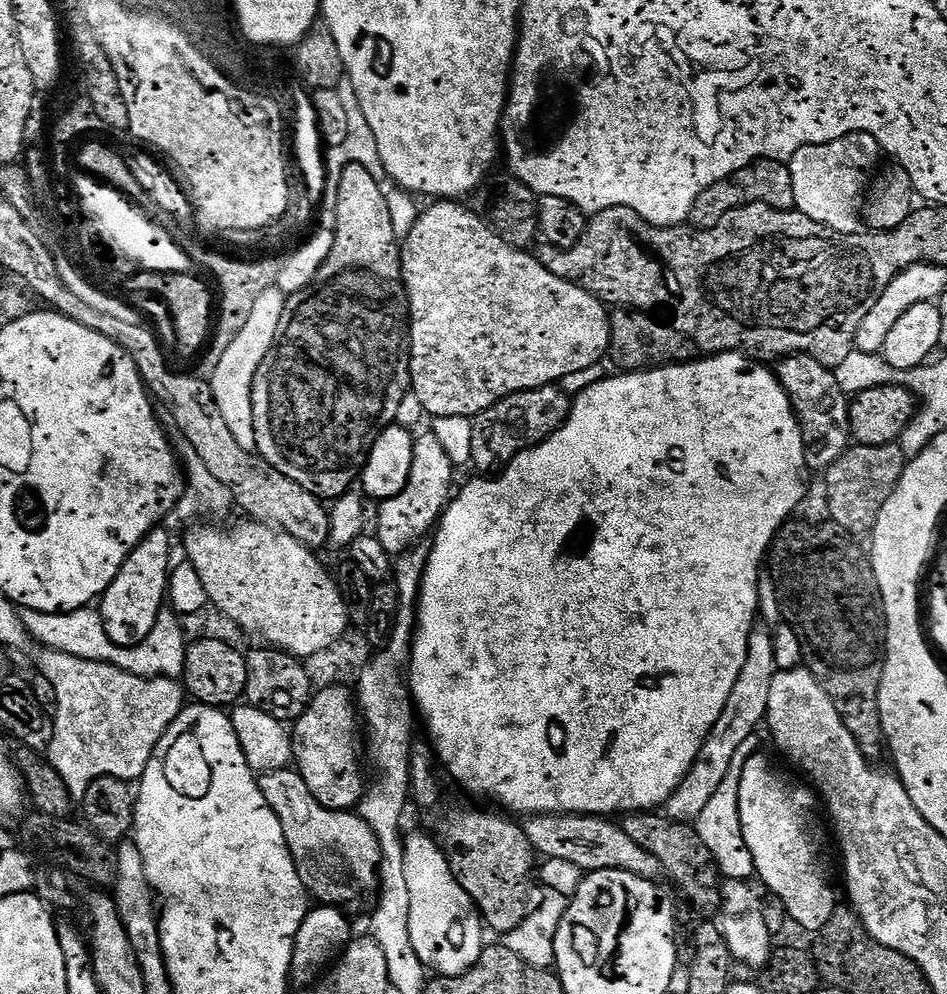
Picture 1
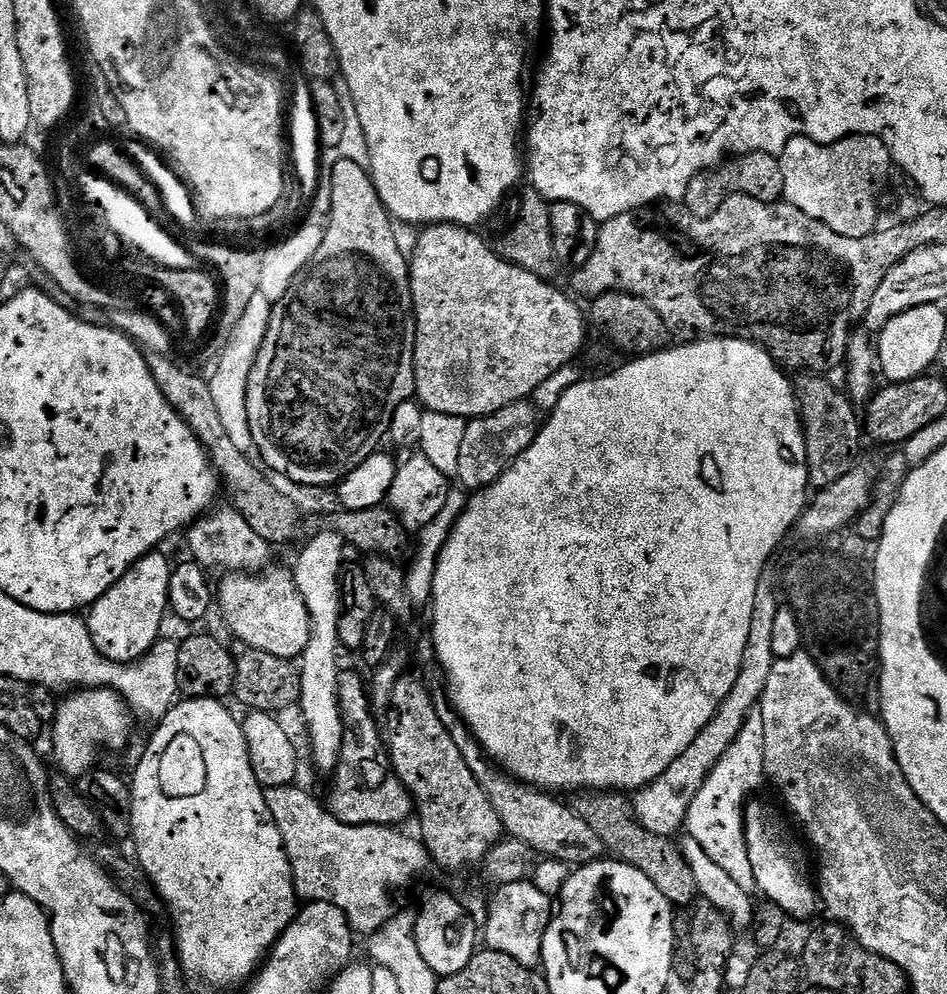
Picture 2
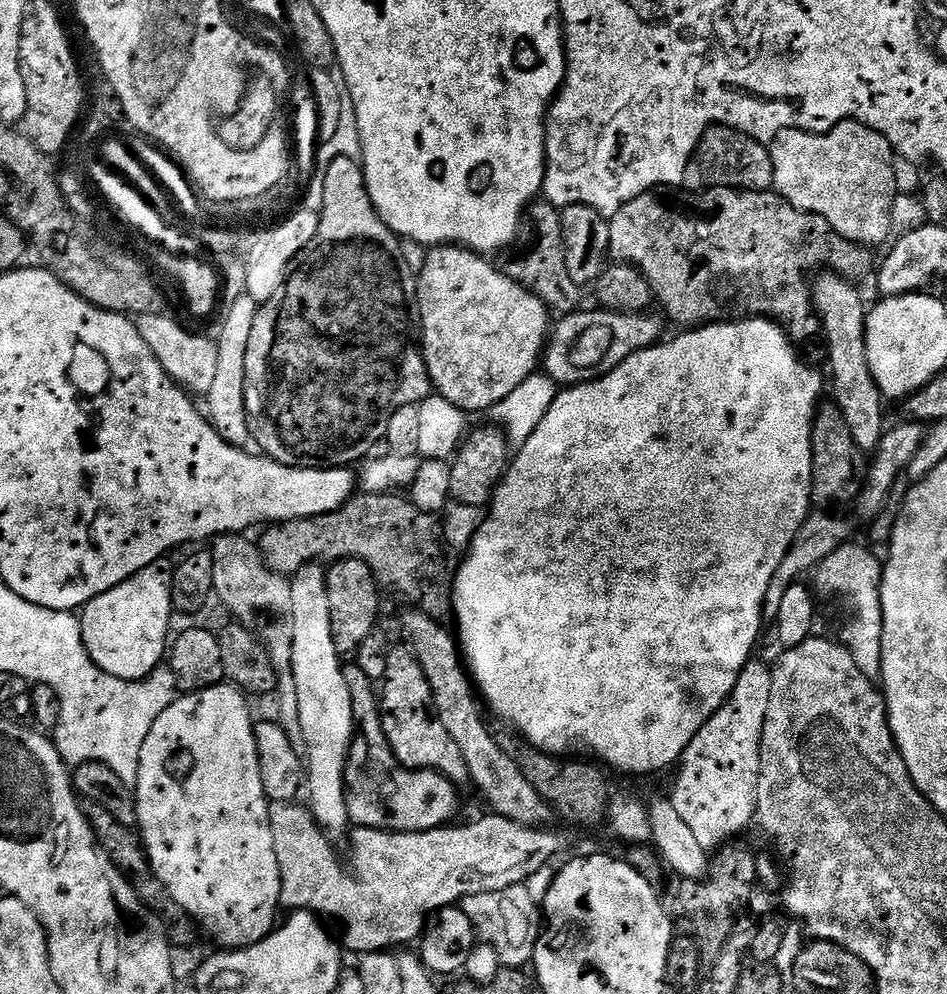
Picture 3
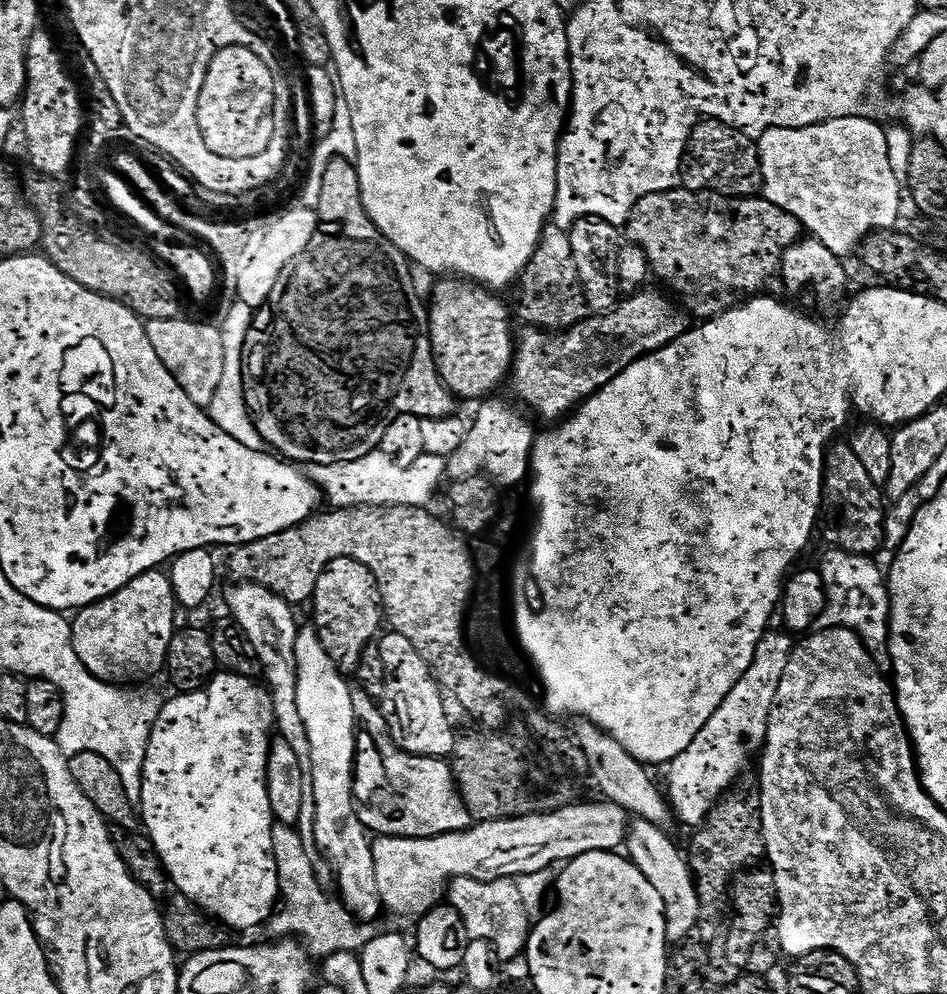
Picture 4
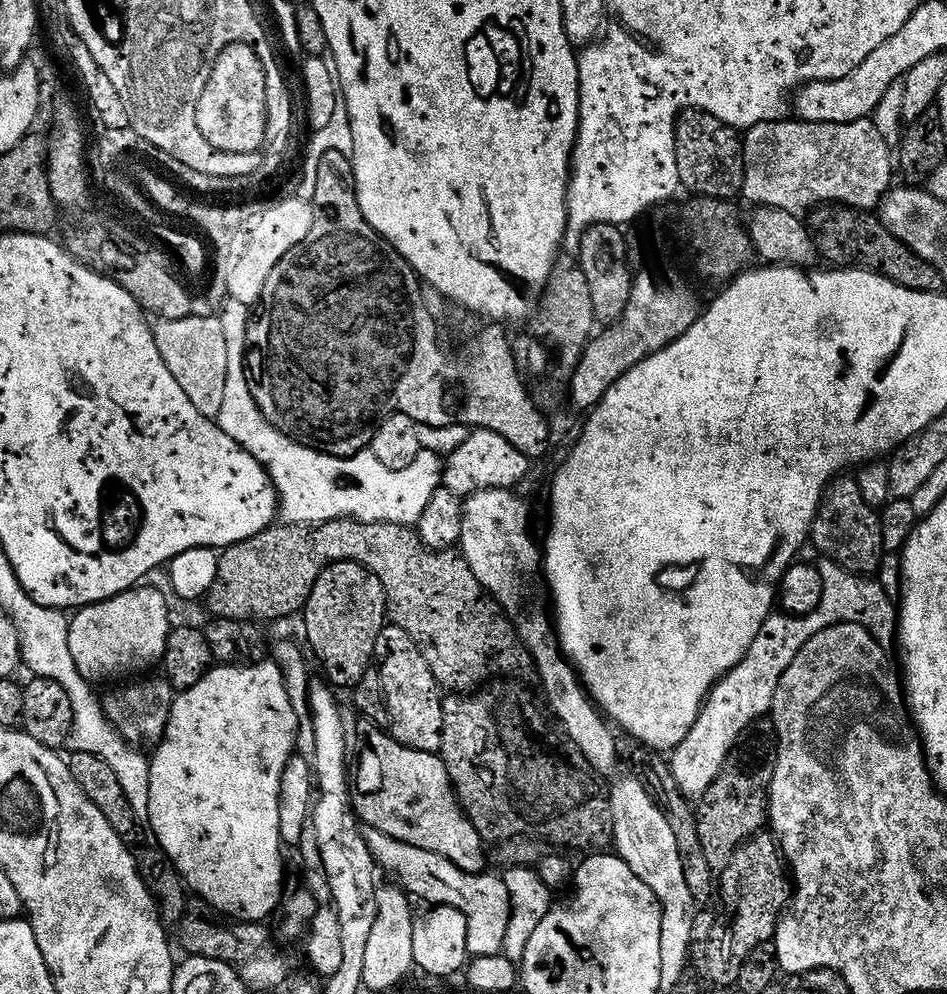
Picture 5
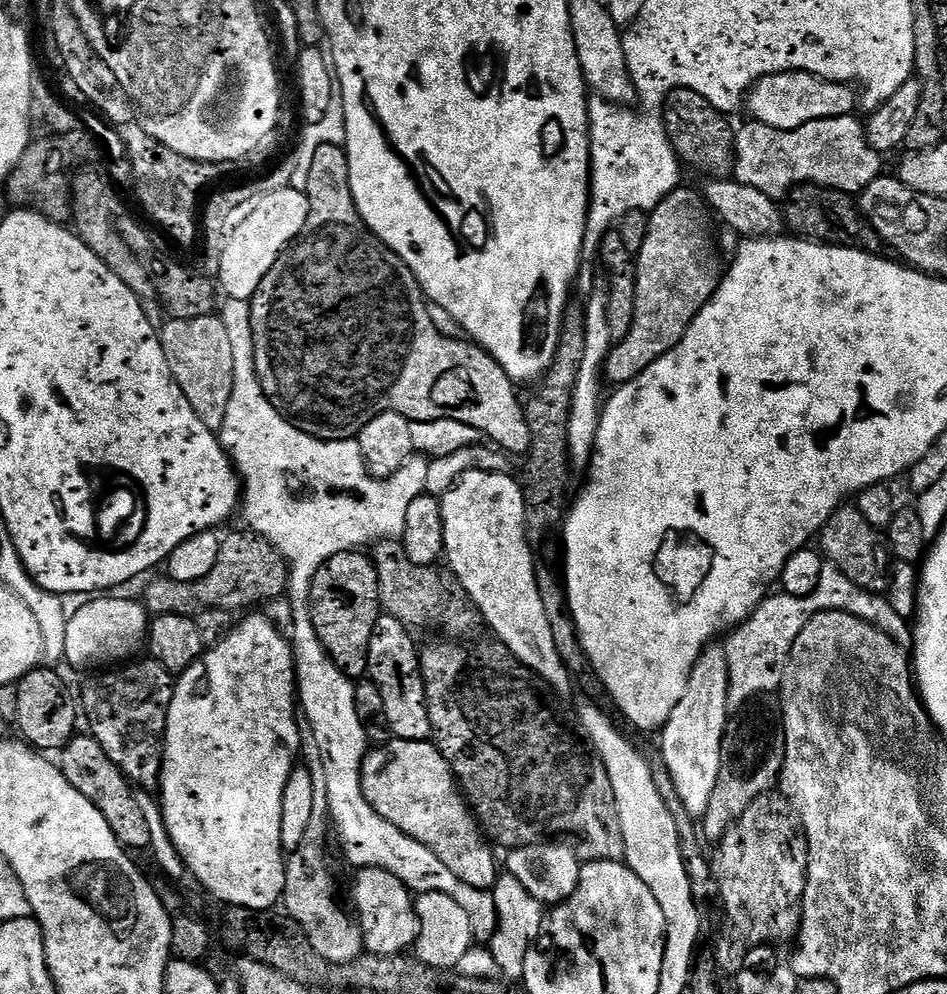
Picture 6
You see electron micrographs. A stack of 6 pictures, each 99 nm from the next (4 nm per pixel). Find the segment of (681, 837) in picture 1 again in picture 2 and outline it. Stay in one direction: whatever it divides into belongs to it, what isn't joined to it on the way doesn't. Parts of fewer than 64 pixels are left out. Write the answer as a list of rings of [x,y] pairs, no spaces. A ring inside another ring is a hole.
[[[585,790],[573,800],[576,801],[571,801],[570,807],[594,829],[598,838],[602,838],[605,849],[615,859],[623,860],[625,864],[642,870],[642,874],[646,874],[646,878],[650,878],[650,882],[658,886],[658,890],[673,906],[677,909],[684,908],[697,899],[694,874],[684,861],[679,847],[667,836],[647,832],[637,822],[632,810],[632,801],[627,795],[607,790]]]

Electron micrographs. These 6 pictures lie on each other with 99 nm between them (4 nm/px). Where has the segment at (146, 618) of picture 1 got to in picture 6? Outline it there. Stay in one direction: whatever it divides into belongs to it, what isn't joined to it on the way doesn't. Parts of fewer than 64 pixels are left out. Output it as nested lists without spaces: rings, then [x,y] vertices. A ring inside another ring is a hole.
[[[104,594],[89,599],[92,600],[89,604],[82,605],[77,612],[69,615],[64,660],[70,667],[104,670],[131,661],[137,655],[135,652],[145,647],[150,627],[148,609],[139,599],[123,600],[116,595],[120,594]]]

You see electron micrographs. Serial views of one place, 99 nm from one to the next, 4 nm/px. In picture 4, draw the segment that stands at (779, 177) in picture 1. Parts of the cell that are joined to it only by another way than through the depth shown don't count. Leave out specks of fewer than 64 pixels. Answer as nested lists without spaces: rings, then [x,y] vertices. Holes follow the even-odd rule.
[[[707,118],[690,134],[680,163],[679,183],[691,192],[717,192],[723,196],[756,196],[762,188],[762,166],[757,141],[721,120]]]

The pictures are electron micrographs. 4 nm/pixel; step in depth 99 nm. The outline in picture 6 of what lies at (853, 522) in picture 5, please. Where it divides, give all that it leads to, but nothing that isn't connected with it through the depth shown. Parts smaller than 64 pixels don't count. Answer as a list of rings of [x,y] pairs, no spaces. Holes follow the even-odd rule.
[[[848,507],[839,508],[819,532],[819,551],[840,569],[847,580],[854,582],[859,588],[877,594],[887,593],[890,572],[889,545],[882,539],[881,533],[874,526],[870,526],[866,518],[862,518],[859,507]]]

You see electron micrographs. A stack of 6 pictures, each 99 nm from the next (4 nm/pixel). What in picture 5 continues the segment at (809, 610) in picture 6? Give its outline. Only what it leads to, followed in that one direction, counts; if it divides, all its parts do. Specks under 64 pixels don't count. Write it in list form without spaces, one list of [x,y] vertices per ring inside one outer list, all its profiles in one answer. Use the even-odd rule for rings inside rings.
[[[828,562],[825,565],[822,568],[822,595],[816,609],[804,616],[769,616],[742,660],[713,684],[690,734],[686,734],[684,741],[672,749],[672,773],[682,794],[689,800],[699,801],[706,790],[710,790],[714,778],[718,778],[724,769],[732,747],[741,740],[754,721],[771,713],[772,699],[782,674],[786,674],[790,662],[794,662],[802,646],[806,646],[810,633],[821,632],[823,628],[835,624],[857,624],[865,628],[886,650],[897,647],[898,608],[894,600],[887,596],[878,579],[847,572],[839,564]]]

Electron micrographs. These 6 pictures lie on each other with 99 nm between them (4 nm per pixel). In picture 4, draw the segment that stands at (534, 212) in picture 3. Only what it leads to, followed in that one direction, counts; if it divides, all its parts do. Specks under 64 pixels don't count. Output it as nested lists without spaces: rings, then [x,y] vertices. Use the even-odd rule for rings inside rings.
[[[549,222],[544,225],[538,246],[530,262],[520,275],[520,305],[514,308],[515,315],[525,321],[525,325],[542,328],[553,334],[572,328],[578,322],[588,319],[590,309],[588,300],[578,278],[578,266],[574,262],[574,250],[570,250],[570,238],[567,231]]]

